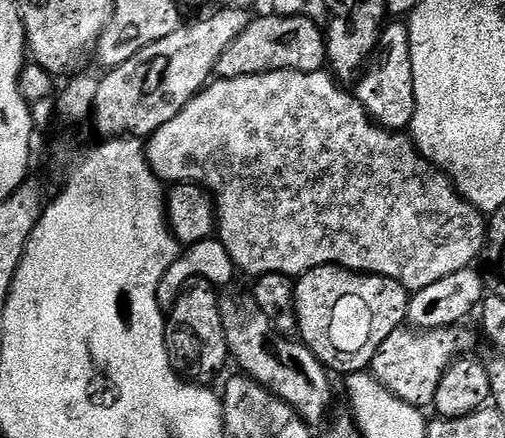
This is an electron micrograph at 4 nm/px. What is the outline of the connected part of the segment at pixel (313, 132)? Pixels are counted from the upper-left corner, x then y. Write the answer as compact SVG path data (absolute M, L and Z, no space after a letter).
M276 70L242 78L222 78L210 81L196 94L174 118L167 120L163 128L156 130L147 142L149 166L157 173L162 183L193 182L213 195L217 212L219 240L227 248L234 267L245 274L288 274L300 276L316 266L344 266L362 274L378 274L403 284L406 290L422 290L451 272L470 269L477 257L482 257L487 246L487 218L476 207L470 206L454 186L449 175L438 170L433 163L421 157L408 133L386 130L370 118L356 93L349 94L344 85L325 70L299 72L298 70Z

